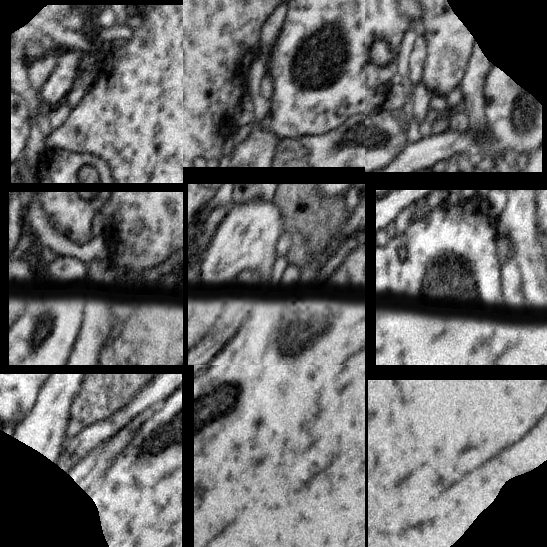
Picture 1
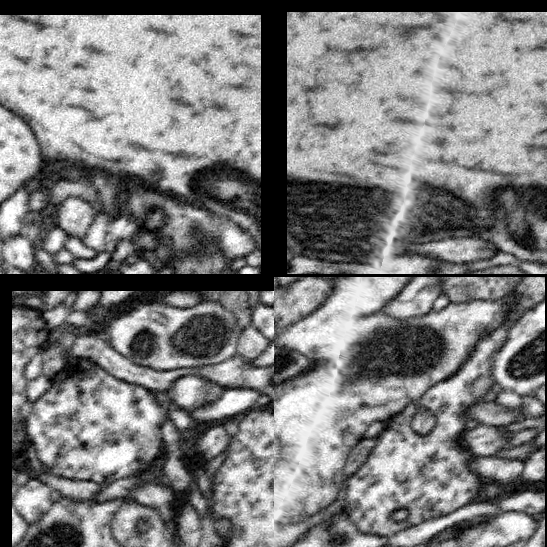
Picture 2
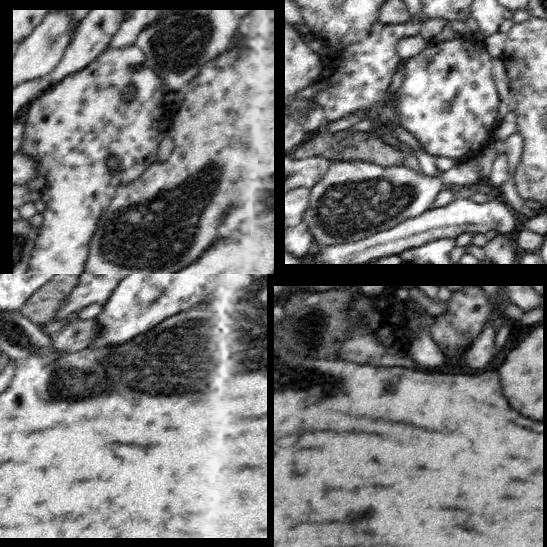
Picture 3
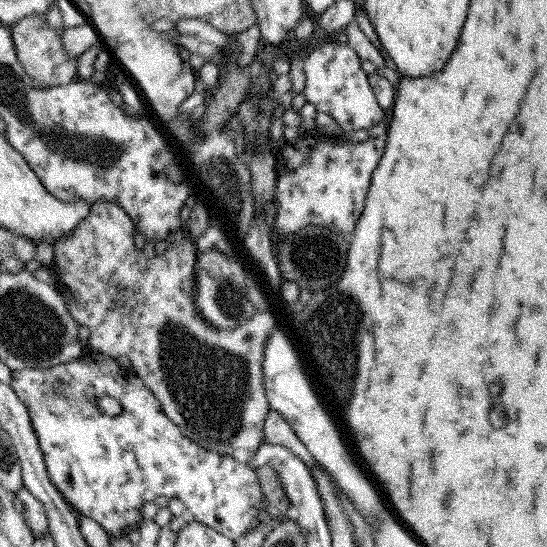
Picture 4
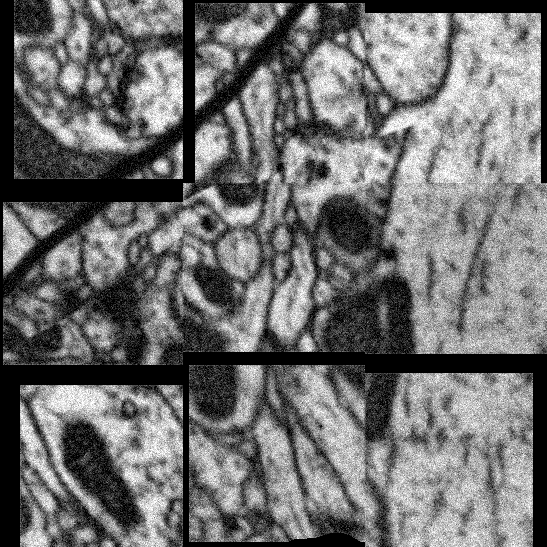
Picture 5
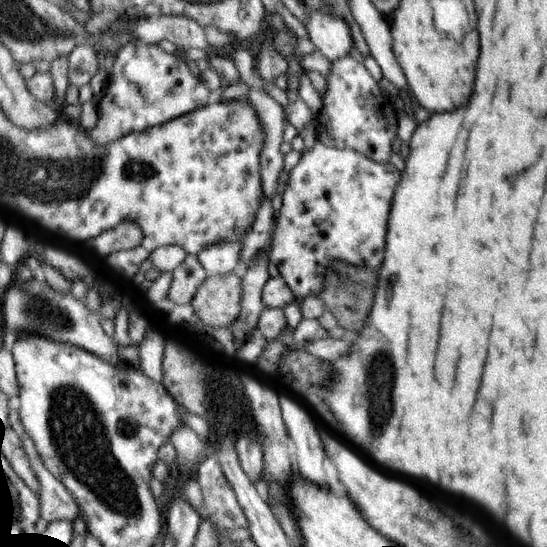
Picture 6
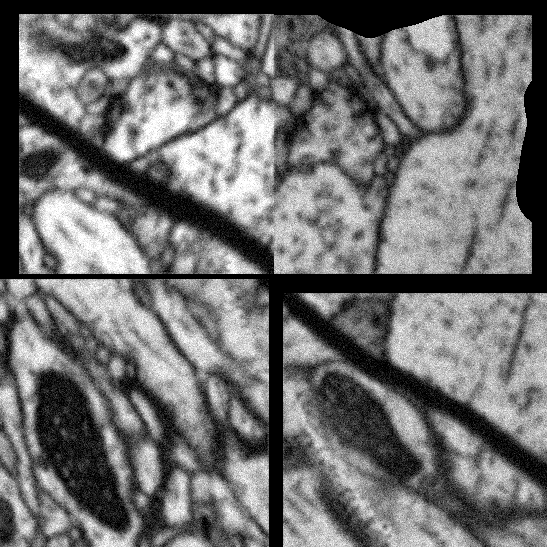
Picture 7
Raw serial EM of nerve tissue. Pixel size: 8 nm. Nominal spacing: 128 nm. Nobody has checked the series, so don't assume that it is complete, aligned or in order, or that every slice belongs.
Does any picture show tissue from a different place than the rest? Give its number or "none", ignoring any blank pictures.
none

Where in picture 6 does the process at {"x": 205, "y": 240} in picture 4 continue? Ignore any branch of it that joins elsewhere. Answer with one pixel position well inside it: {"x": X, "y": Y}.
{"x": 188, "y": 278}

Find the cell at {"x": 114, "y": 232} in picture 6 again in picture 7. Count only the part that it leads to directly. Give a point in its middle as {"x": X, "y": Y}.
{"x": 155, "y": 223}

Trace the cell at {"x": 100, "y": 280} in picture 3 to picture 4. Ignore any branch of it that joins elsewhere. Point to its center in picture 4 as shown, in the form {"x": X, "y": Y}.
{"x": 308, "y": 508}

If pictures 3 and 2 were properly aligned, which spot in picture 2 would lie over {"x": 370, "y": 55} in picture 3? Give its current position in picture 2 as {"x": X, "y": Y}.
{"x": 164, "y": 482}

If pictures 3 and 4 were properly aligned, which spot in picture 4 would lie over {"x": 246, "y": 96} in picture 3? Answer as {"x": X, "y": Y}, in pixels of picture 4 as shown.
{"x": 93, "y": 274}

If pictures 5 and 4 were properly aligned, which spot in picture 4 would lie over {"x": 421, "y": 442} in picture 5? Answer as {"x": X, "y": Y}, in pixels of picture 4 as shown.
{"x": 407, "y": 450}

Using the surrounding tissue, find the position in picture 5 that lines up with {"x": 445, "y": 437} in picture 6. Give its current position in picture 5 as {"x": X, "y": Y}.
{"x": 453, "y": 411}

